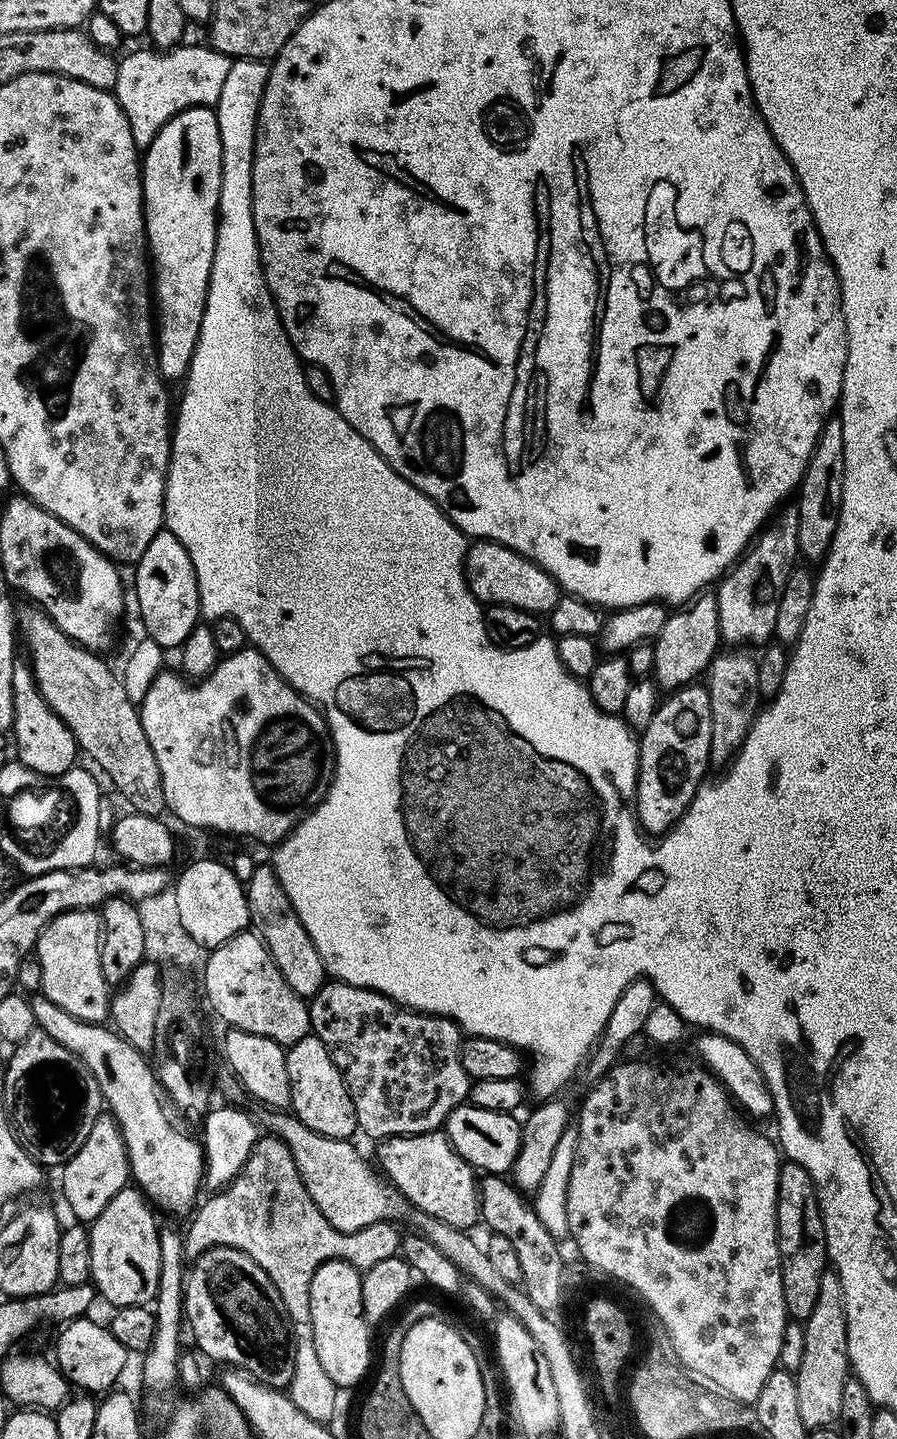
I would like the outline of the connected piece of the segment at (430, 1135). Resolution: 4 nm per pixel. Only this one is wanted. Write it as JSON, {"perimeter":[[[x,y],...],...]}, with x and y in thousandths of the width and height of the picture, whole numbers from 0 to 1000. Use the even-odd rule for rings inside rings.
{"perimeter":[[[494,786],[436,789],[423,793],[418,798],[423,814],[453,832],[458,839],[518,855],[526,855],[531,848],[533,851],[536,844],[532,815],[504,798]]]}

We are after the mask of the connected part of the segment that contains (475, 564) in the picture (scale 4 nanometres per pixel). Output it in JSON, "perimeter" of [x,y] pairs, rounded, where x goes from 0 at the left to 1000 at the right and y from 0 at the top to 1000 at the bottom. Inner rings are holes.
{"perimeter":[[[531,375],[523,377],[517,388],[517,401],[527,414],[541,420],[563,420],[577,424],[610,427],[623,418],[627,409],[620,402],[604,396],[594,389],[586,388],[581,384],[569,382],[548,375]]]}

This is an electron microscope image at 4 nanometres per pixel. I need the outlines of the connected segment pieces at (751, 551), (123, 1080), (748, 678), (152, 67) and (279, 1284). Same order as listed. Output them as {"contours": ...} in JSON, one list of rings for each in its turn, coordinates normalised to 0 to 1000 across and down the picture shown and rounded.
{"contours":[[[[878,352],[868,356],[870,364],[857,363],[797,409],[798,420],[802,423],[803,444],[808,448],[852,449],[864,443],[861,441],[864,441],[865,433],[870,431],[870,419],[874,417],[873,409],[877,407],[878,402],[883,400],[883,391],[890,389],[892,383],[890,379],[892,358],[886,352]]],[[[47,691],[37,691],[35,696],[41,715],[56,719],[60,724],[69,724],[69,727],[81,731],[97,741],[100,746],[109,749],[119,772],[134,783],[143,803],[143,814],[151,825],[179,843],[193,842],[196,845],[204,842],[213,843],[221,837],[219,830],[223,828],[223,823],[225,826],[229,822],[227,796],[220,790],[217,792],[208,789],[187,776],[175,746],[161,737],[164,737],[162,732],[124,714],[85,709],[82,705],[74,705],[74,702]]],[[[804,452],[789,463],[787,477],[792,482],[792,499],[796,499],[796,510],[792,516],[795,532],[810,532],[819,526],[831,517],[834,508],[838,507],[838,503],[849,492],[845,477],[845,459],[834,453],[837,452]]],[[[202,30],[186,38],[168,32],[159,32],[144,39],[133,40],[127,60],[129,70],[145,85],[145,94],[153,104],[164,104],[176,96],[176,90],[208,75],[234,75],[243,71],[260,40],[227,31]]],[[[302,788],[291,789],[287,792],[268,815],[255,823],[237,828],[235,830],[236,832],[229,837],[226,835],[217,840],[216,844],[213,846],[215,848],[210,851],[210,856],[204,857],[206,876],[213,877],[221,875],[230,869],[234,869],[239,866],[256,866],[261,869],[270,869],[270,871],[283,874],[283,877],[288,877],[288,880],[292,880],[292,883],[297,883],[301,891],[305,891],[310,899],[314,899],[319,913],[326,919],[328,958],[323,958],[319,965],[320,969],[328,974],[328,977],[332,977],[332,980],[337,980],[337,983],[358,988],[366,988],[366,986],[375,981],[375,975],[378,974],[380,968],[375,962],[368,960],[350,936],[350,921],[346,921],[346,891],[355,881],[366,876],[385,876],[395,880],[405,883],[443,872],[446,870],[448,856],[445,856],[441,854],[445,853],[437,849],[408,852],[398,856],[372,855],[372,852],[368,852],[368,849],[363,849],[363,846],[359,846],[355,838],[350,838],[350,835],[332,816],[332,810],[328,810],[328,805],[323,802],[319,794],[314,794],[312,790]]]]}

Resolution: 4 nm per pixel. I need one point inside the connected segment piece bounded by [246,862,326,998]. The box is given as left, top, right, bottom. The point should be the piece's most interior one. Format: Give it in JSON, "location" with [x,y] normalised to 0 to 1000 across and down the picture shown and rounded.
{"location":[302,635]}

